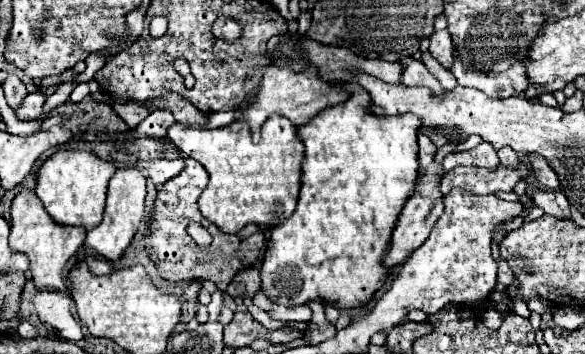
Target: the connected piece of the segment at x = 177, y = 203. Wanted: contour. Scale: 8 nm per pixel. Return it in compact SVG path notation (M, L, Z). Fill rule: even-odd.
M186 157L186 163L180 175L170 179L170 183L164 183L162 189L158 191L158 197L154 201L154 217L148 221L146 247L148 247L150 257L158 265L158 271L162 277L172 279L172 281L208 279L216 283L218 289L226 291L228 283L240 269L250 267L260 261L260 251L264 249L264 235L256 233L248 239L240 239L238 235L224 235L213 223L206 221L196 205L200 193L206 189L206 183L208 183L206 169L198 161ZM190 221L198 221L208 229L213 238L210 247L202 249L188 237L186 227Z

